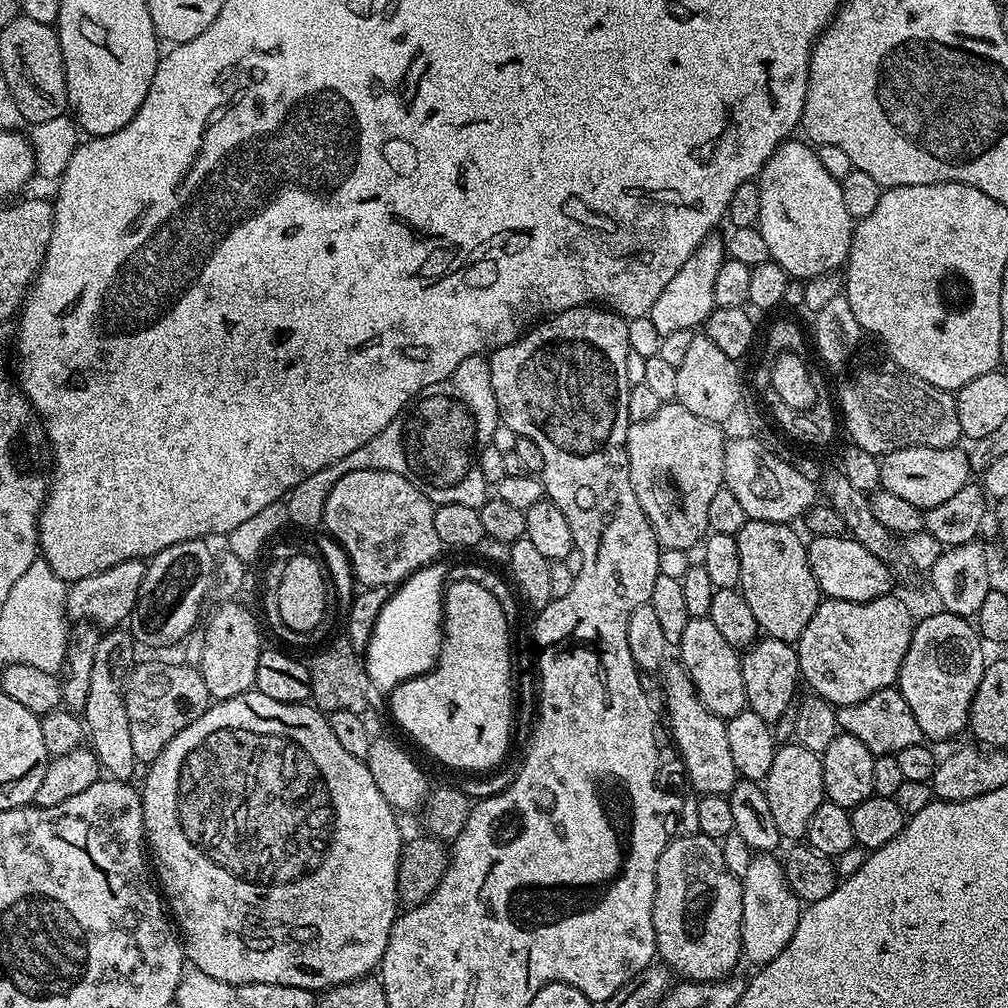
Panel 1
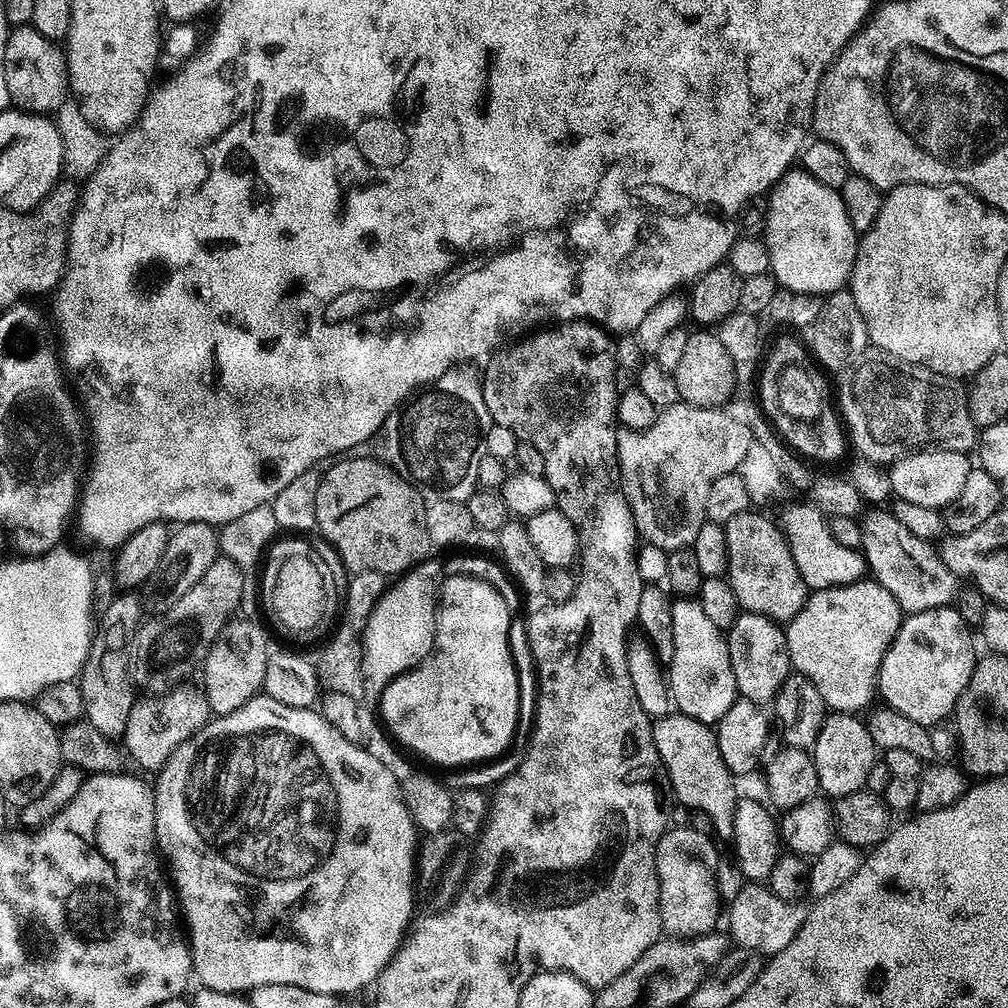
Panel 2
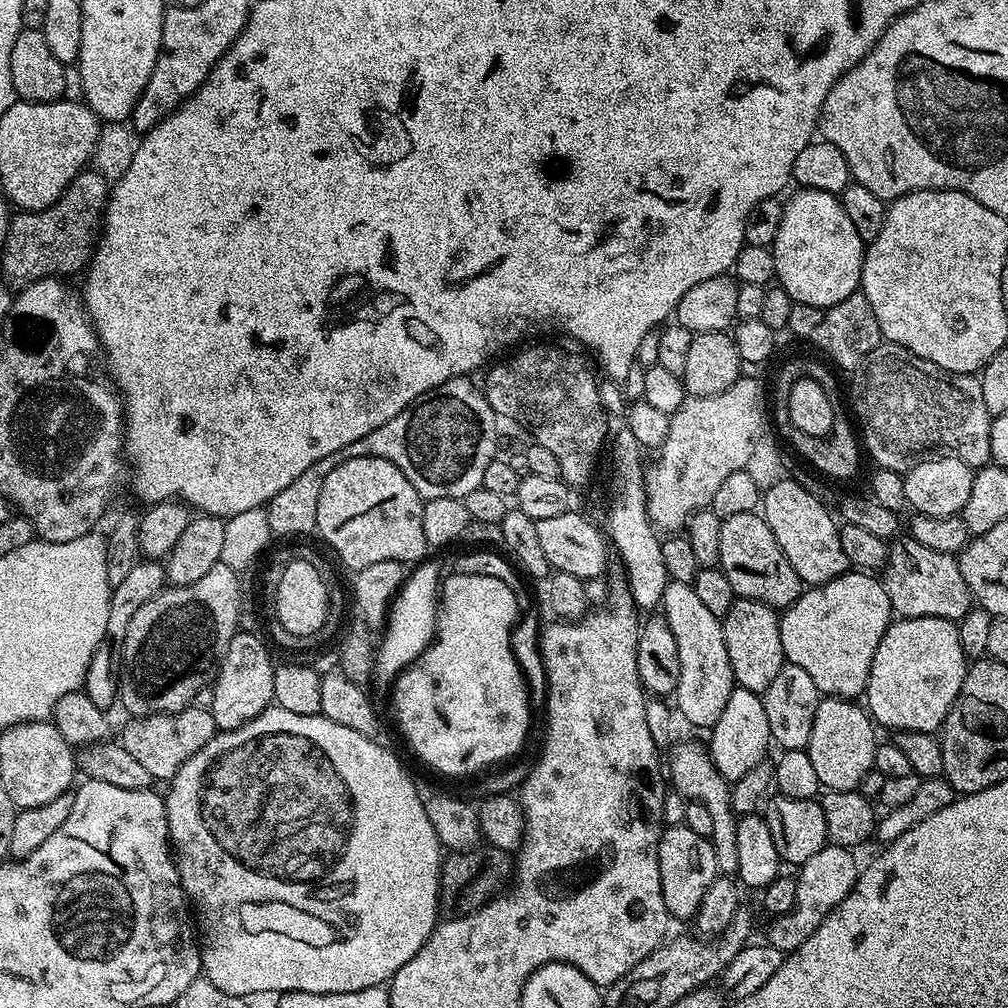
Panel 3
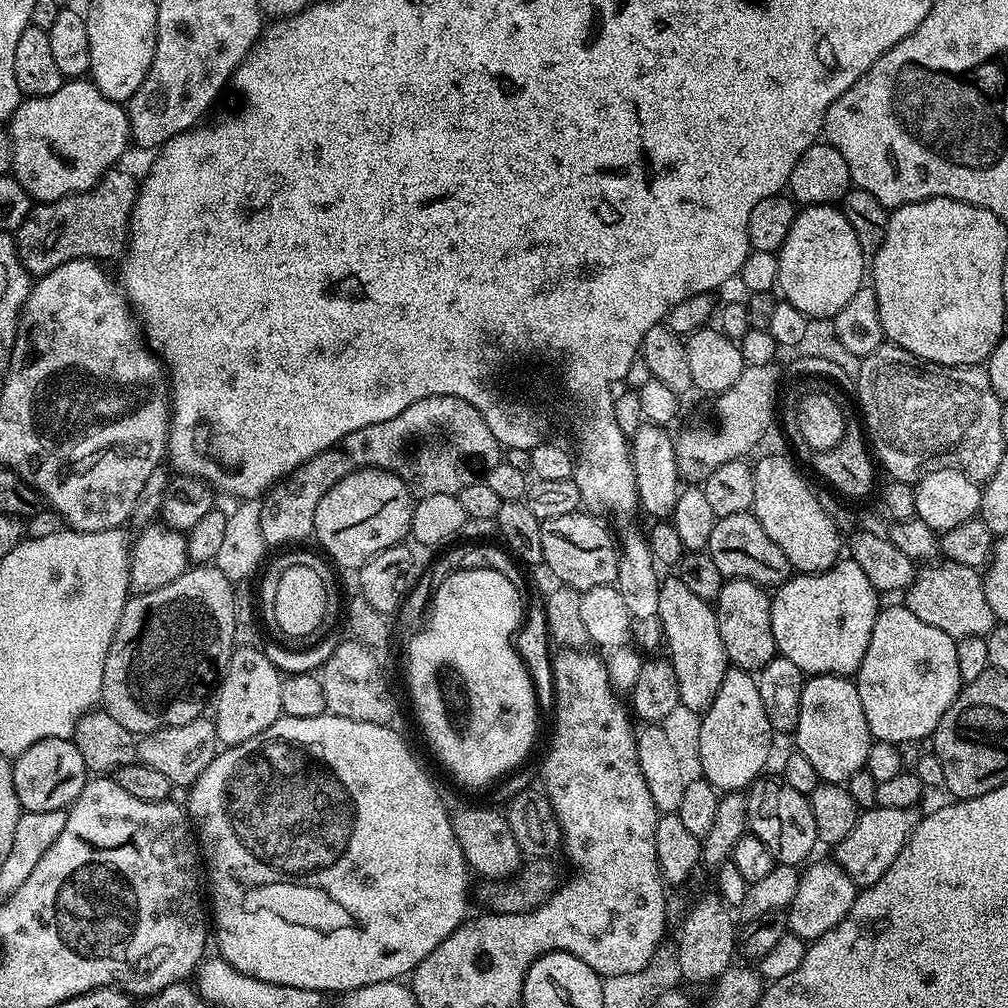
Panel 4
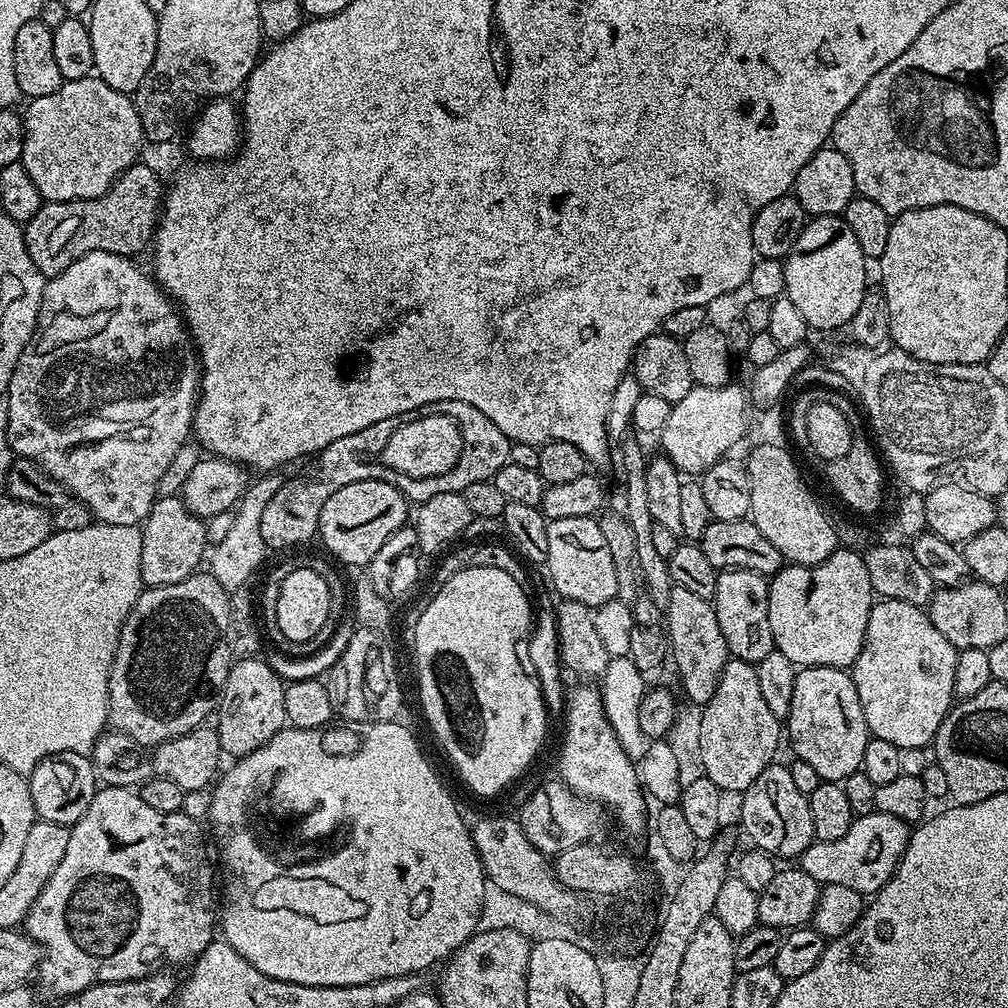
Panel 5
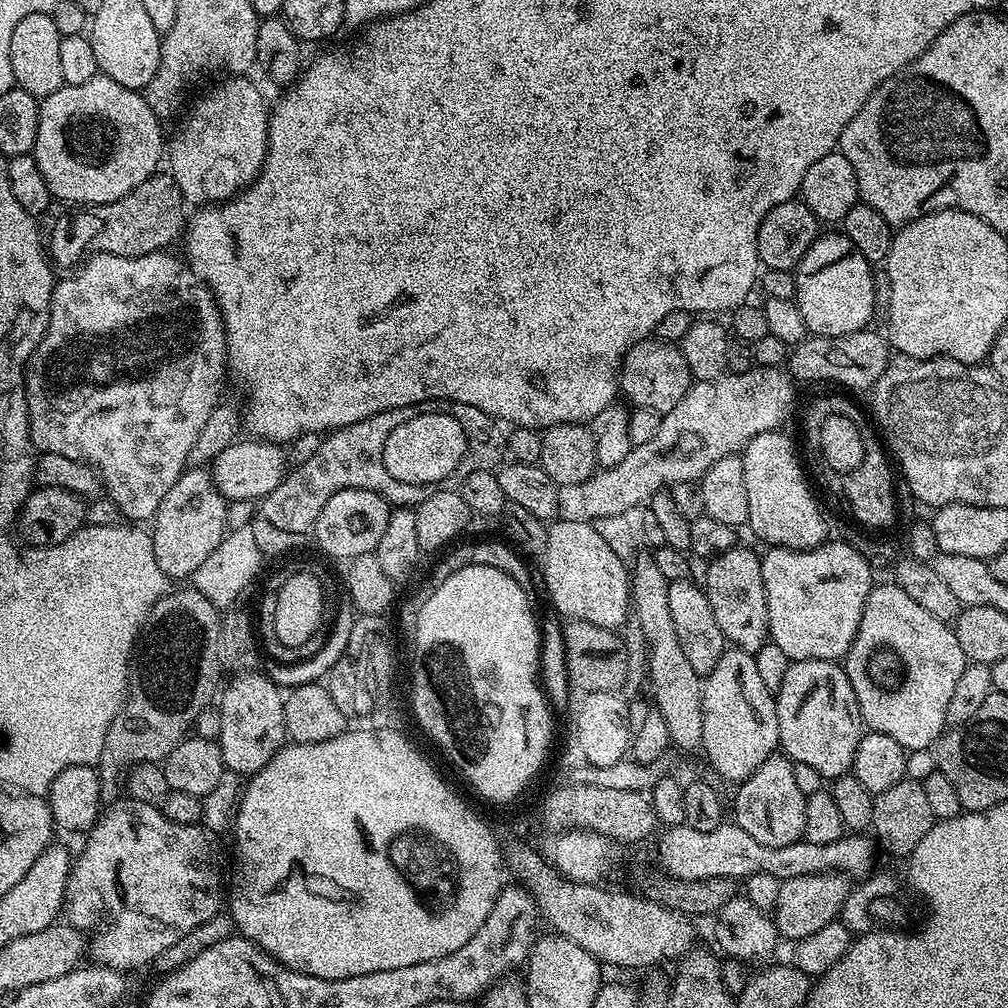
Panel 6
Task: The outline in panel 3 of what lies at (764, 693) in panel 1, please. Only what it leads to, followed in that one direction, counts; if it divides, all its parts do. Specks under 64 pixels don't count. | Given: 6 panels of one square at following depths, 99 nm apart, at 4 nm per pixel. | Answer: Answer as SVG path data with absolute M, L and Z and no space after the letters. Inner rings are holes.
M733 600L732 609L722 618L722 638L726 638L726 654L737 685L763 694L786 662L777 609L757 600Z

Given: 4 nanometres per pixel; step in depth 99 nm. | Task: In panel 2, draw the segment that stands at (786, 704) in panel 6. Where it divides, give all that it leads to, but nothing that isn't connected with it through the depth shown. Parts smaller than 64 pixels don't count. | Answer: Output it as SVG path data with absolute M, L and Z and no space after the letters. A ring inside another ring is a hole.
M832 712L825 716L824 726L810 755L818 770L820 792L828 798L865 791L870 770L878 762L878 749L874 738L870 738L867 723L859 715L850 712Z

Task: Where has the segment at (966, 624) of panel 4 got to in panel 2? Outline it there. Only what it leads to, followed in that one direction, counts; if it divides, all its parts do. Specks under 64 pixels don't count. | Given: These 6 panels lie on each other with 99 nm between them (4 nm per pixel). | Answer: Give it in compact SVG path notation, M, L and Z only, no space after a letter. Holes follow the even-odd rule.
M872 506L867 511L859 517L860 548L871 579L894 594L901 613L949 607L958 596L958 577L942 562L939 551L929 541L910 534L891 510Z

